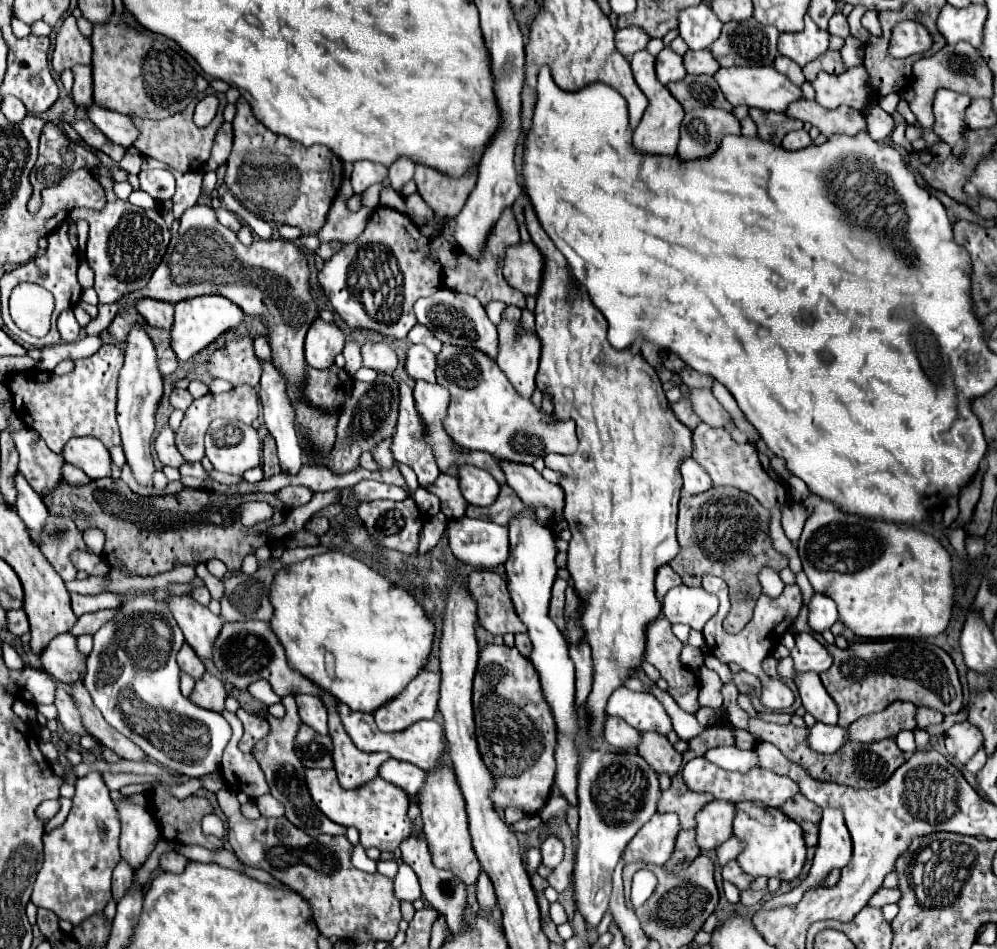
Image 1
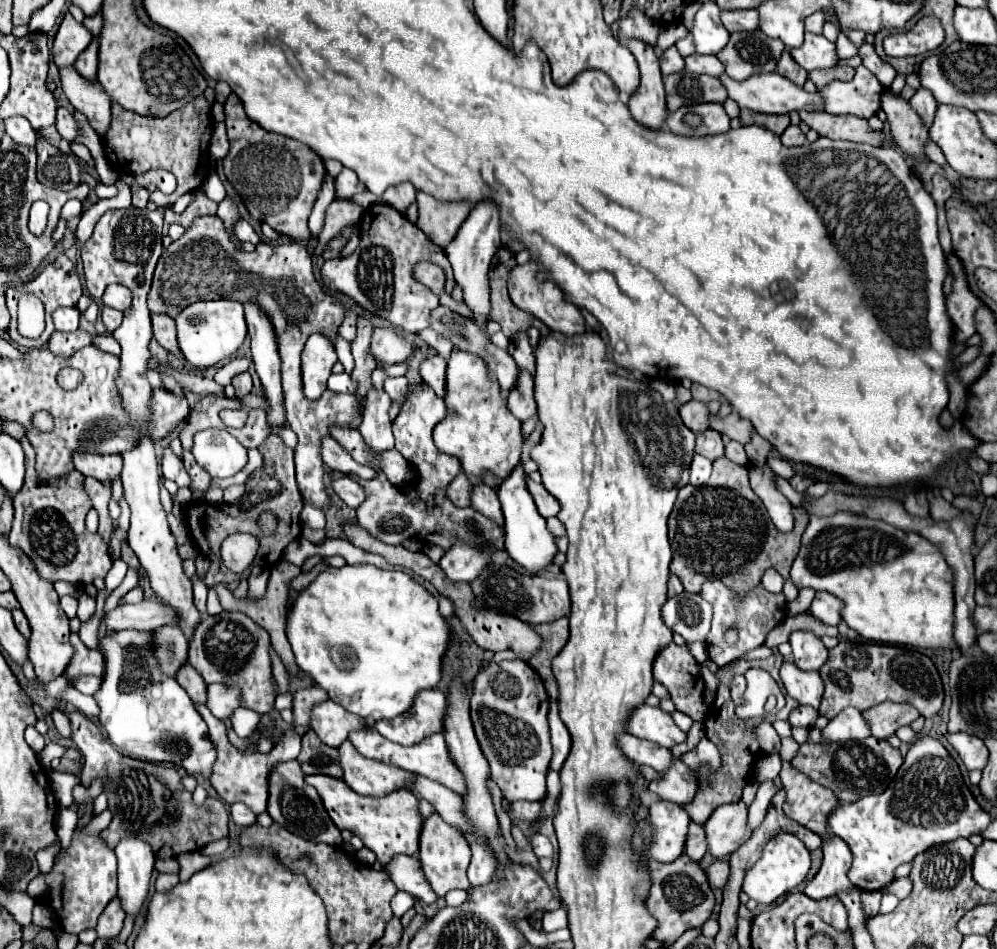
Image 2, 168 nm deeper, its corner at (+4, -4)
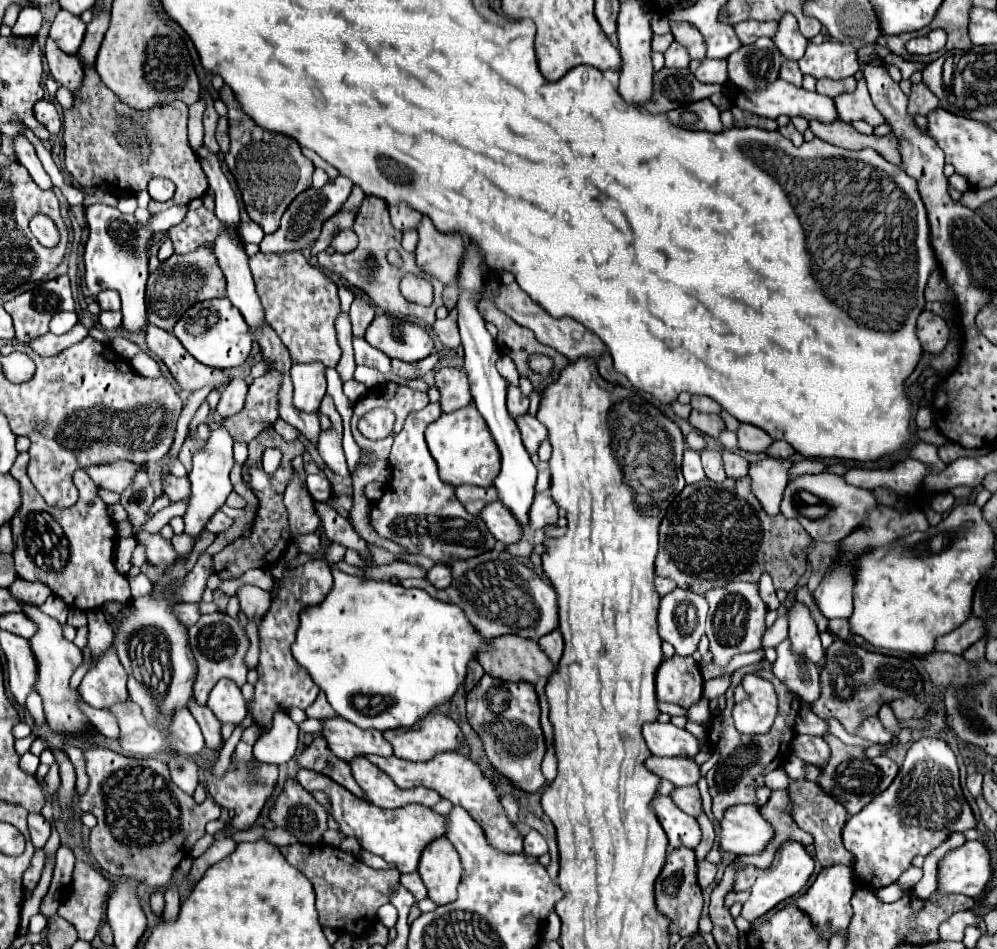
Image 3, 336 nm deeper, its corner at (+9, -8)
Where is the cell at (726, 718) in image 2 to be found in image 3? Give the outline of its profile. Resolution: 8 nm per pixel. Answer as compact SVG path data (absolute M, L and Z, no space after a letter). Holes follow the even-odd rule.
M772 678L770 682L774 684L778 700L780 700L778 702L778 718L776 718L770 732L756 734L756 736L740 734L734 728L732 714L730 714L730 708L734 706L730 692L728 692L728 708L713 716L716 720L711 719L707 731L708 742L715 750L722 752L720 762L712 768L714 770L714 784L710 784L710 792L712 792L712 800L714 800L712 812L714 812L716 820L722 820L724 810L730 806L756 802L756 788L762 788L766 774L784 766L786 756L790 754L790 742L796 736L794 722L796 722L796 716L800 712L800 698L794 696L786 686L782 686L780 680Z

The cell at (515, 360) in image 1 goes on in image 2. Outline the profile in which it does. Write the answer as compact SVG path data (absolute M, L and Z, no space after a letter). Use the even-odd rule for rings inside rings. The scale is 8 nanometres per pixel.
M519 370L517 382L507 396L507 404L521 422L537 412L537 404L533 398L533 376L527 370Z

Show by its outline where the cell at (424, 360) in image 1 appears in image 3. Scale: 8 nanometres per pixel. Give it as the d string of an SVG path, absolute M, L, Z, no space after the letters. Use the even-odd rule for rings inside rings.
M440 368L434 378L436 388L440 390L440 404L444 412L452 412L470 404L470 392L464 370Z

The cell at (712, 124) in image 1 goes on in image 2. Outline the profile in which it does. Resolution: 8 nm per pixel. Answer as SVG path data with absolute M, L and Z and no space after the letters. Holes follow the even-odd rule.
M695 104L671 112L667 128L679 136L713 136L729 130L729 116L721 104Z

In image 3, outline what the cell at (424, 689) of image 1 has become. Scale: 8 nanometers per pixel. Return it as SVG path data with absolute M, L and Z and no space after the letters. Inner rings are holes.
M428 714L418 726L384 732L394 746L394 754L410 762L428 762L442 752L458 752L464 746L464 734L458 724L440 714Z

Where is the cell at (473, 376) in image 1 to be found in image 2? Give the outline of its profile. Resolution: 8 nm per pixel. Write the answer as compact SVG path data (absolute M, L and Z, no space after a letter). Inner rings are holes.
M453 350L447 360L447 388L445 388L447 416L435 426L433 440L435 446L461 460L465 474L481 476L483 470L491 470L499 478L507 478L515 466L521 462L525 436L521 430L521 420L511 414L507 400L501 392L499 382L495 382L473 354Z

